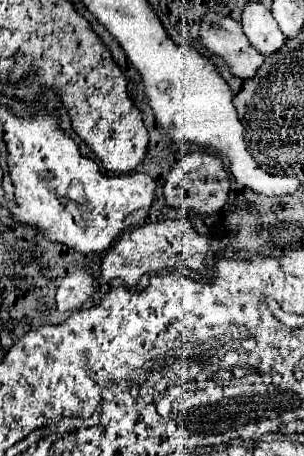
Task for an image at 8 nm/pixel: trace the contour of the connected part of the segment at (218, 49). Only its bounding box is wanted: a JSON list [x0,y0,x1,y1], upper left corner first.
[201,16,265,78]

